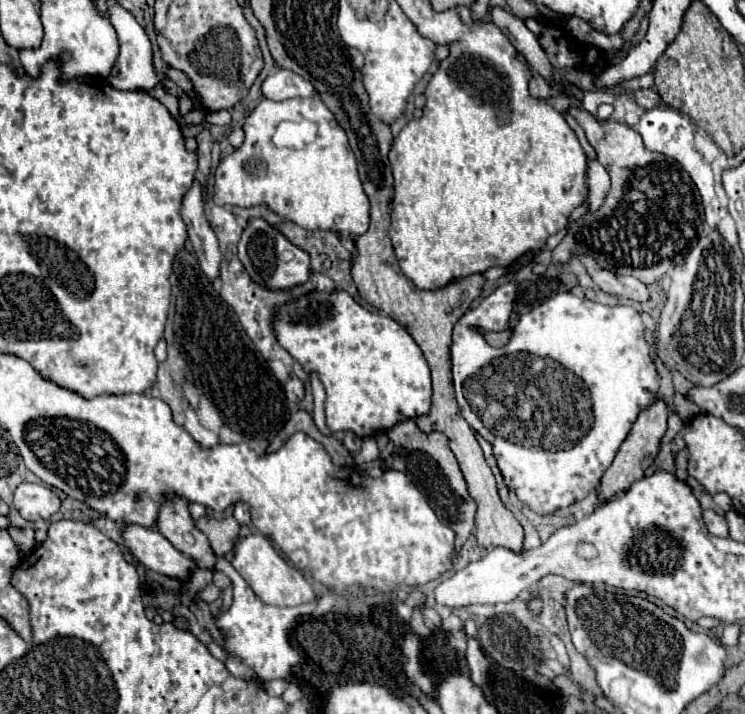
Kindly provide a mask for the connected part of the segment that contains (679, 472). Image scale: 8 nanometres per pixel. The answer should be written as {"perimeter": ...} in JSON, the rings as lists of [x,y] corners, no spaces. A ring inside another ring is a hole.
{"perimeter":[[[686,450],[678,452],[678,456],[676,456],[676,476],[680,480],[688,478],[688,452]]]}

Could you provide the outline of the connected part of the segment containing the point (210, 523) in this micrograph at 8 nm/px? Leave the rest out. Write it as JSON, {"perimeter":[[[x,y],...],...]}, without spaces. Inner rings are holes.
{"perimeter":[[[202,516],[196,520],[196,526],[210,540],[210,546],[216,556],[226,556],[232,550],[232,540],[236,538],[236,534],[240,530],[240,524],[232,516],[228,516],[228,518]]]}

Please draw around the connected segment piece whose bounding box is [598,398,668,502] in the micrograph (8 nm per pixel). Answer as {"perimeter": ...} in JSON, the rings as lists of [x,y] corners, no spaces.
{"perimeter":[[[656,398],[656,402],[652,406],[648,406],[646,410],[640,412],[640,418],[632,426],[628,438],[622,442],[622,446],[620,446],[620,450],[618,450],[612,466],[604,472],[604,476],[600,480],[598,500],[602,500],[602,502],[614,500],[620,492],[626,492],[636,480],[640,480],[646,474],[646,470],[654,464],[654,458],[656,458],[658,448],[660,448],[660,438],[666,432],[666,418],[668,418],[668,408],[658,398]]]}

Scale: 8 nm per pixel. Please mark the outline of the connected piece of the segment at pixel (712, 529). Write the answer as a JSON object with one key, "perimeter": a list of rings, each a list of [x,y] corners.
{"perimeter":[[[706,510],[704,512],[704,524],[706,524],[710,534],[714,534],[718,538],[728,538],[728,524],[726,524],[724,516],[720,516],[712,510]]]}

